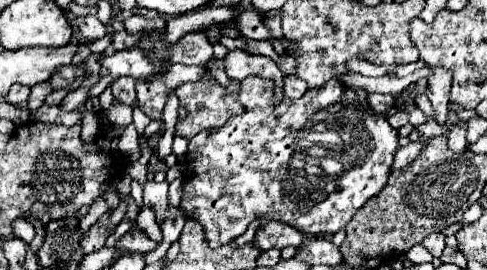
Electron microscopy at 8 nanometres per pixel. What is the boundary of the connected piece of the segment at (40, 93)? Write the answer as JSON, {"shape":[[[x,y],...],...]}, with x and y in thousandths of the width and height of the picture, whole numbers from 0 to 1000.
{"shape":[[[97,300],[78,307],[78,315],[64,322],[64,341],[55,370],[57,411],[70,419],[70,411],[90,381],[90,367],[94,367],[97,352],[107,337],[109,330]]]}

